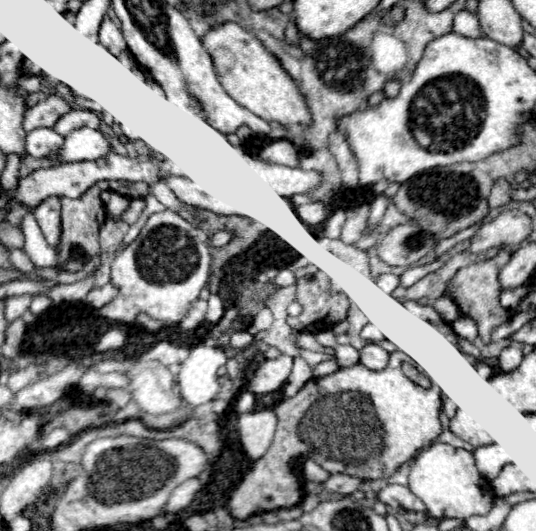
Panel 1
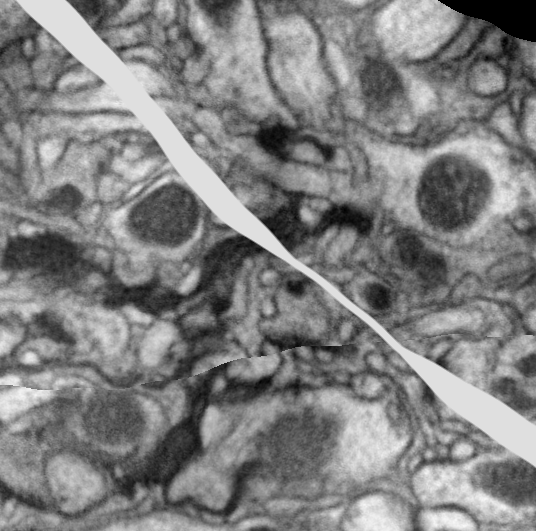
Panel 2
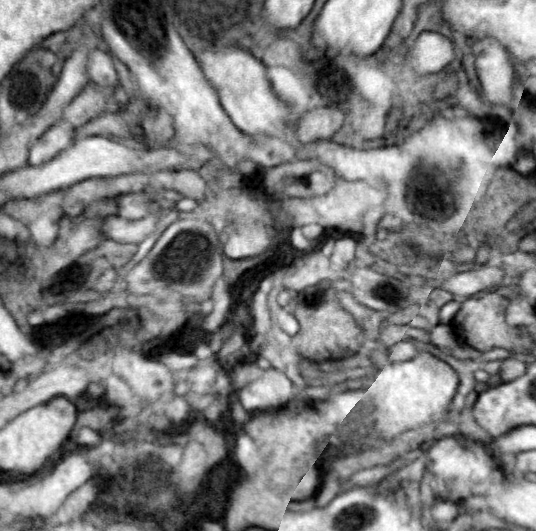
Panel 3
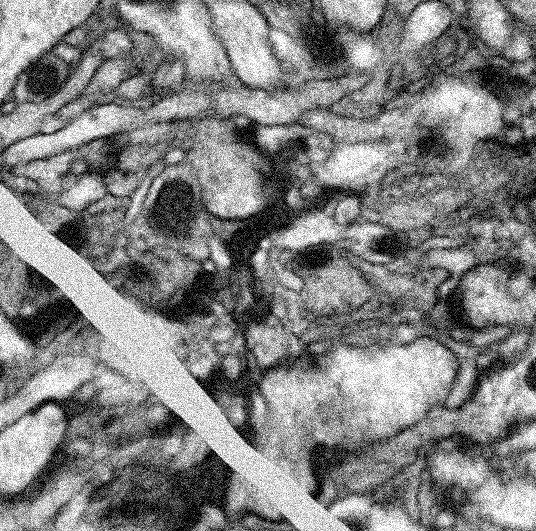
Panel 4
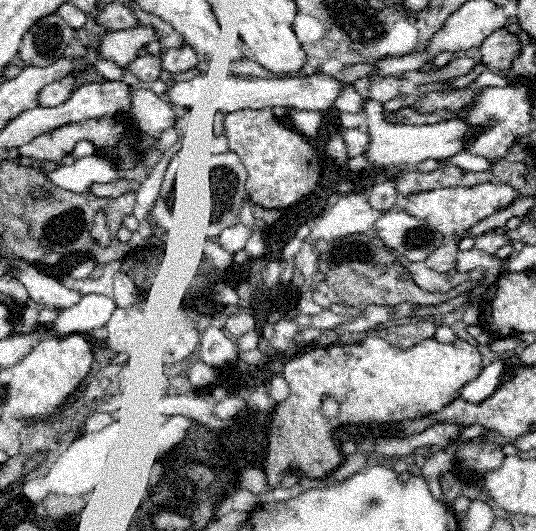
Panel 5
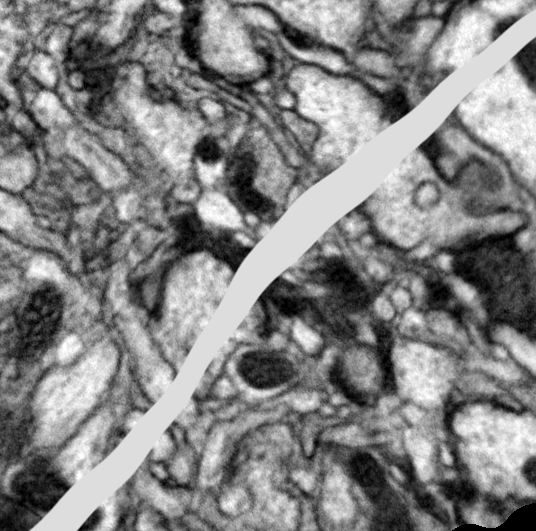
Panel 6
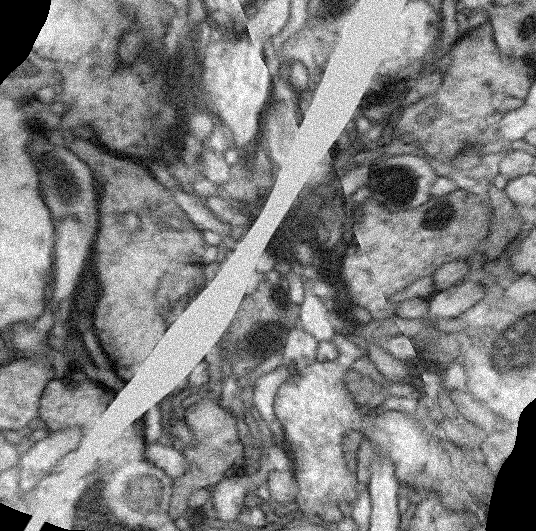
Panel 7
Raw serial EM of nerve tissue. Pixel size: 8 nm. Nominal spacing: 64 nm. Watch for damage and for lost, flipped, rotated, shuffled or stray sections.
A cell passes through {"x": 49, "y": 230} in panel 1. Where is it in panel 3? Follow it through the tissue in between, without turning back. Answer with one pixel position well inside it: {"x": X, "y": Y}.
{"x": 41, "y": 218}

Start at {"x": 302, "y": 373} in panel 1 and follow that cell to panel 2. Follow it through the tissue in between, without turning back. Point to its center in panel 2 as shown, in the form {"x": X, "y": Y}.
{"x": 289, "y": 374}

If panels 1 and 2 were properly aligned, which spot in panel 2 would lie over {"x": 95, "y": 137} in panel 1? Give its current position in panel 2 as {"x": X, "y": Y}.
{"x": 149, "y": 75}

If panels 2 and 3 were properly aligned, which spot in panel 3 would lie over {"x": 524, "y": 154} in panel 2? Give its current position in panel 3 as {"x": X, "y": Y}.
{"x": 493, "y": 123}

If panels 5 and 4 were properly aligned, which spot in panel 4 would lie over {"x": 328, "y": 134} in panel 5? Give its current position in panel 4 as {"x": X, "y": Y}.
{"x": 291, "y": 149}

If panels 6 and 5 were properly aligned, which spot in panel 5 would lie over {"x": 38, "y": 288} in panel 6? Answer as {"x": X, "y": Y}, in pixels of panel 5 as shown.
{"x": 382, "y": 23}

